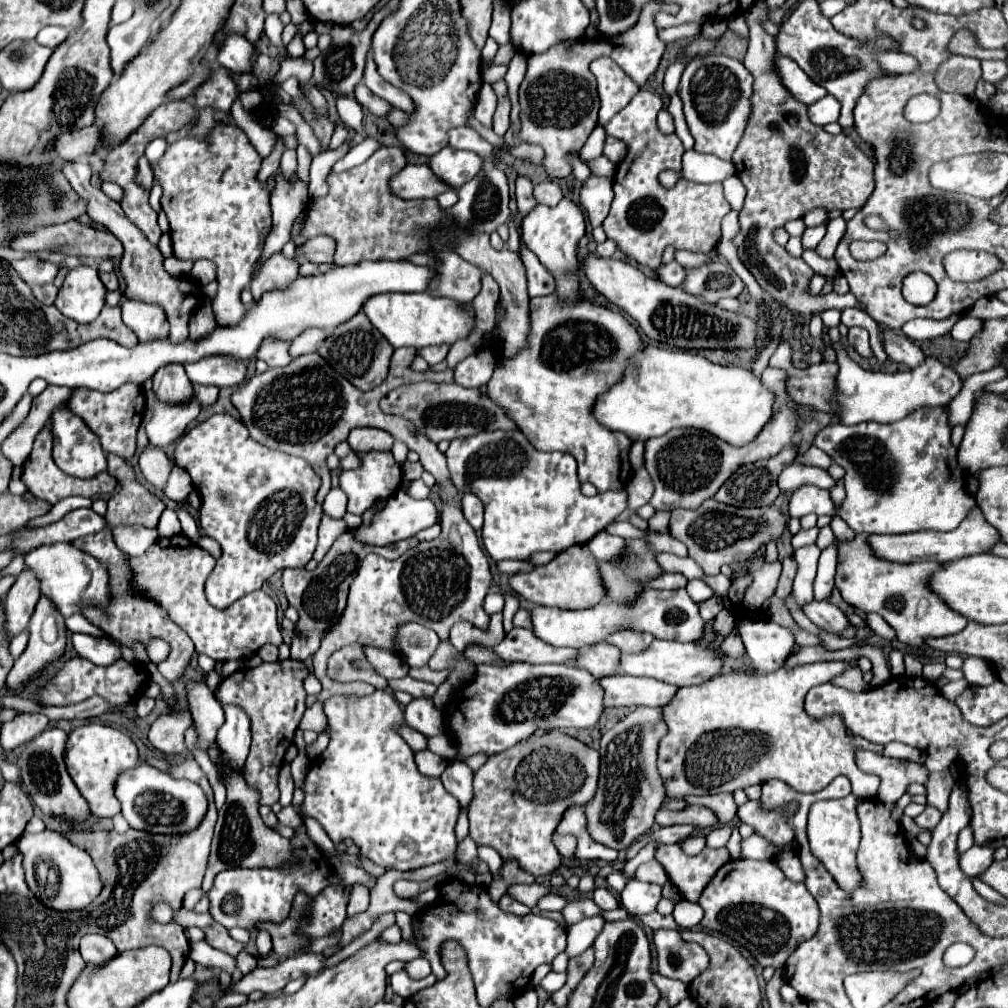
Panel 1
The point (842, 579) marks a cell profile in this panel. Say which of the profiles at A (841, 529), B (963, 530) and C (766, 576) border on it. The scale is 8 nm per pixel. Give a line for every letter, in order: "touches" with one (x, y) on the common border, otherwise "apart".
A: touches (838, 538)
B: touches (899, 562)
C: apart

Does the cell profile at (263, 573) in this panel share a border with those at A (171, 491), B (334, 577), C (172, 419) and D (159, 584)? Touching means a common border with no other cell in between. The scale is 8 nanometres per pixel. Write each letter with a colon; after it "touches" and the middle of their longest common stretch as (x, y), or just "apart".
A: touches (189, 475)
B: touches (293, 567)
C: touches (183, 433)
D: touches (233, 601)

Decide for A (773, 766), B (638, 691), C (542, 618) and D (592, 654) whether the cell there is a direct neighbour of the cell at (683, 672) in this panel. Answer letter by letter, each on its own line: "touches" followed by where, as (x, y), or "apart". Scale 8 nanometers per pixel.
A: touches (699, 684)
B: touches (650, 677)
C: touches (675, 640)
D: touches (619, 662)

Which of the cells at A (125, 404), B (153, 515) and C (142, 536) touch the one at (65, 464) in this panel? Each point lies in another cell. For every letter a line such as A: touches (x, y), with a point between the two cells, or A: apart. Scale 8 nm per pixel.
A: touches (88, 425)
B: touches (106, 460)
C: apart

